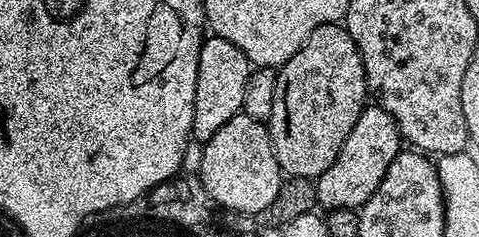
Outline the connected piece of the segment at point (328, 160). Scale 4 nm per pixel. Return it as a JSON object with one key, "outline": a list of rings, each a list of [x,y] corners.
{"outline":[[[342,23],[322,24],[321,26],[317,26],[317,30],[313,30],[313,34],[309,34],[309,38],[305,38],[301,50],[297,50],[297,54],[293,54],[293,58],[289,58],[289,62],[285,62],[282,68],[278,69],[277,72],[277,94],[273,94],[273,114],[269,121],[269,127],[271,129],[273,150],[277,154],[279,167],[283,169],[288,177],[300,176],[301,178],[312,181],[321,174],[325,174],[325,170],[329,170],[329,166],[333,166],[333,158],[337,158],[337,154],[341,150],[345,138],[349,138],[349,130],[353,130],[353,126],[357,122],[359,115],[363,113],[368,100],[369,93],[367,91],[365,70],[363,69],[363,55],[357,50],[353,38],[347,33],[347,29],[345,29]]]}

